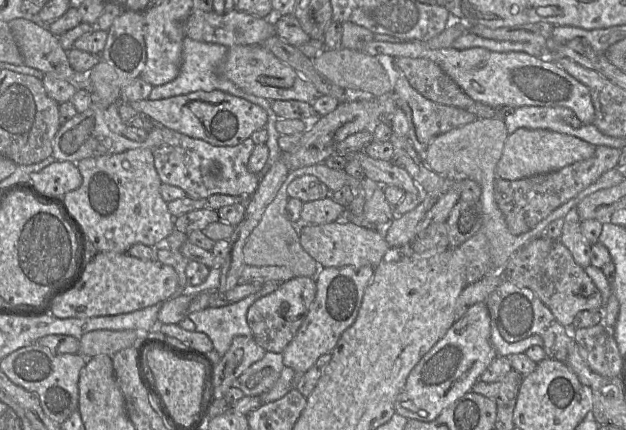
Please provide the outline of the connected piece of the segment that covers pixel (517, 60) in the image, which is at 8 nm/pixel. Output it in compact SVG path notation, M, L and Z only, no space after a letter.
M372 40L363 49L371 56L382 58L386 62L399 57L426 58L435 62L457 85L475 102L481 102L496 108L518 108L521 106L561 106L571 109L582 124L592 124L595 109L589 89L562 69L549 56L532 56L525 52L493 52L482 47L458 50L453 47L430 49L425 42L405 41L386 42Z

